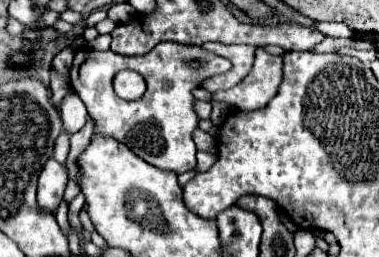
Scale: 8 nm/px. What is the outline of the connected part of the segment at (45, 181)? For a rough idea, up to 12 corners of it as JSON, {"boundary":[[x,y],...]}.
{"boundary":[[55,159],[37,181],[41,209],[55,211],[67,183],[67,167]]}

